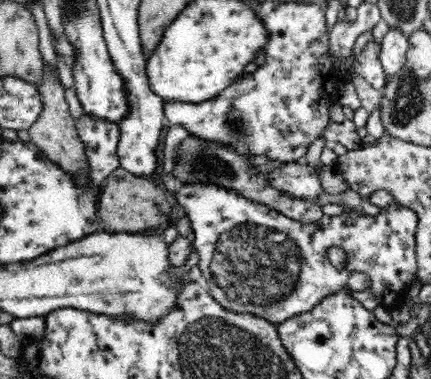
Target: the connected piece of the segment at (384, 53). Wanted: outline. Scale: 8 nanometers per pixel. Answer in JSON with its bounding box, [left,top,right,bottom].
[380,28,408,79]

